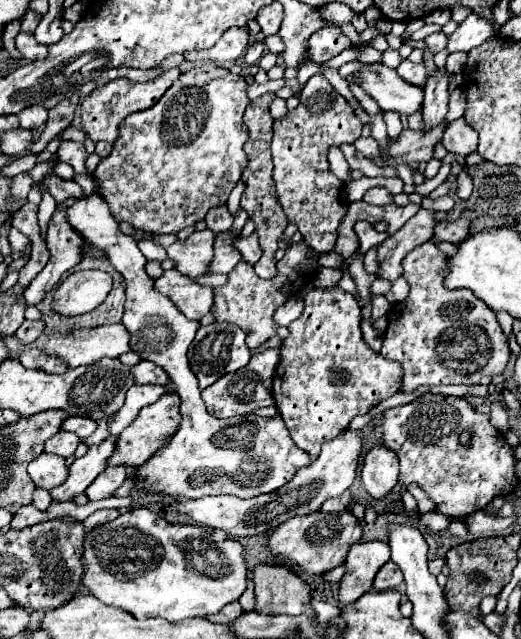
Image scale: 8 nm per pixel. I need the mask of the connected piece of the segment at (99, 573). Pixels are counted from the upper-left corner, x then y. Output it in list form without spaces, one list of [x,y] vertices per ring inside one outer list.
[[[132,509],[124,515],[120,515],[118,519],[114,519],[112,523],[106,523],[104,527],[98,527],[96,531],[90,531],[86,533],[84,537],[84,567],[86,567],[86,573],[84,573],[84,585],[90,589],[92,595],[96,595],[102,603],[106,605],[114,605],[114,607],[122,607],[126,609],[130,615],[134,615],[136,619],[150,619],[150,617],[162,617],[170,623],[178,623],[186,617],[208,617],[208,615],[214,615],[218,613],[224,605],[232,603],[232,601],[238,601],[242,597],[242,593],[246,591],[246,561],[244,561],[244,547],[240,549],[242,545],[236,541],[236,539],[230,539],[230,537],[224,537],[224,535],[218,535],[214,533],[212,529],[208,527],[198,527],[198,525],[172,525],[172,523],[166,523],[158,513],[150,511],[150,509]]]

